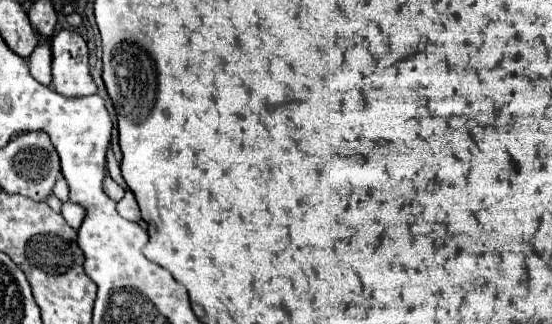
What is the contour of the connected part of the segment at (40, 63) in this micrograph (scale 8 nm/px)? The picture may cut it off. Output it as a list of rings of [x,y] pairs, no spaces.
[[[39,43],[31,53],[31,57],[27,59],[27,63],[29,63],[31,75],[39,83],[51,85],[51,45],[49,43]]]

